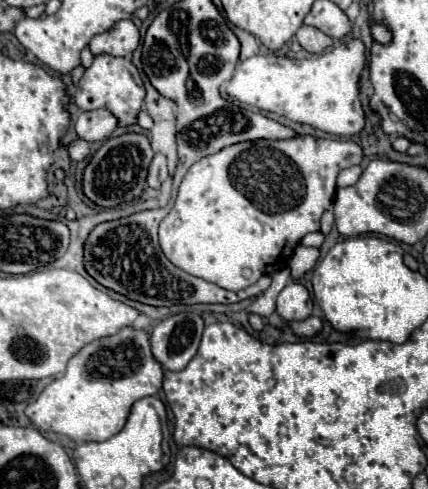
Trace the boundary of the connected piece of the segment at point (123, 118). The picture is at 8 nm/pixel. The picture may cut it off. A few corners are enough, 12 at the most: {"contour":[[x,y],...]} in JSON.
{"contour":[[100,55],[78,83],[82,111],[138,121],[144,81],[130,59]]}

